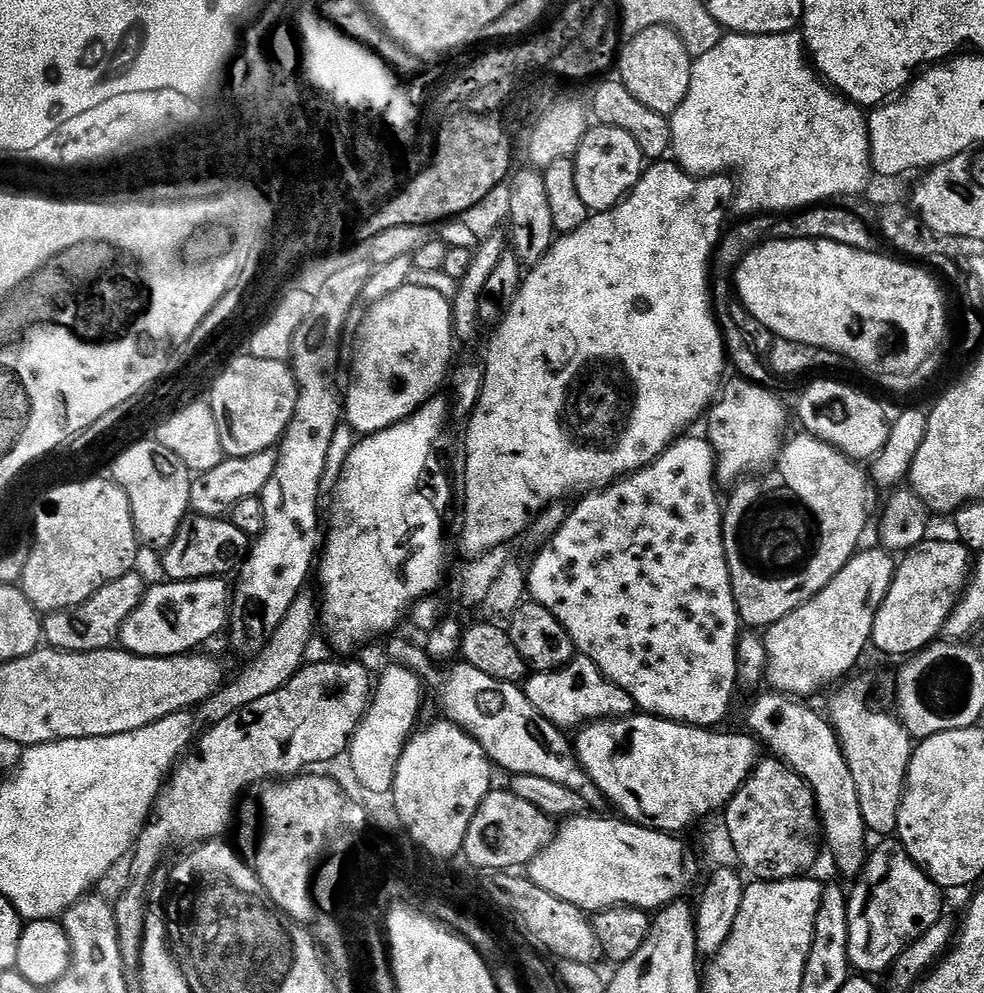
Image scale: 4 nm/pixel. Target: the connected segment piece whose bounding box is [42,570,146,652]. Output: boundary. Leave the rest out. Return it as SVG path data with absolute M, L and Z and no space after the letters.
M133 570L122 574L122 578L114 578L114 582L99 588L90 599L78 606L47 613L42 620L43 643L60 652L97 652L113 647L124 621L144 598L146 583L138 573Z

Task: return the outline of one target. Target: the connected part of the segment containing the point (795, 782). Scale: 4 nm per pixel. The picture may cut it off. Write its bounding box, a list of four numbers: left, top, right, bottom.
[722,758,818,880]

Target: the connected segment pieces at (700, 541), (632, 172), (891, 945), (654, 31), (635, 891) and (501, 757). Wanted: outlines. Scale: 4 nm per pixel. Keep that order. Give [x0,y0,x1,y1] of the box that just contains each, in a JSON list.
[[527,435,742,729],[574,126,646,213],[847,838,944,973],[616,24,692,117],[527,815,688,914],[440,662,601,805]]

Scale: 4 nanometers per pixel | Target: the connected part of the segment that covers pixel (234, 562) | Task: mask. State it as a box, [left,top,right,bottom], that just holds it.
[162,515,250,581]

